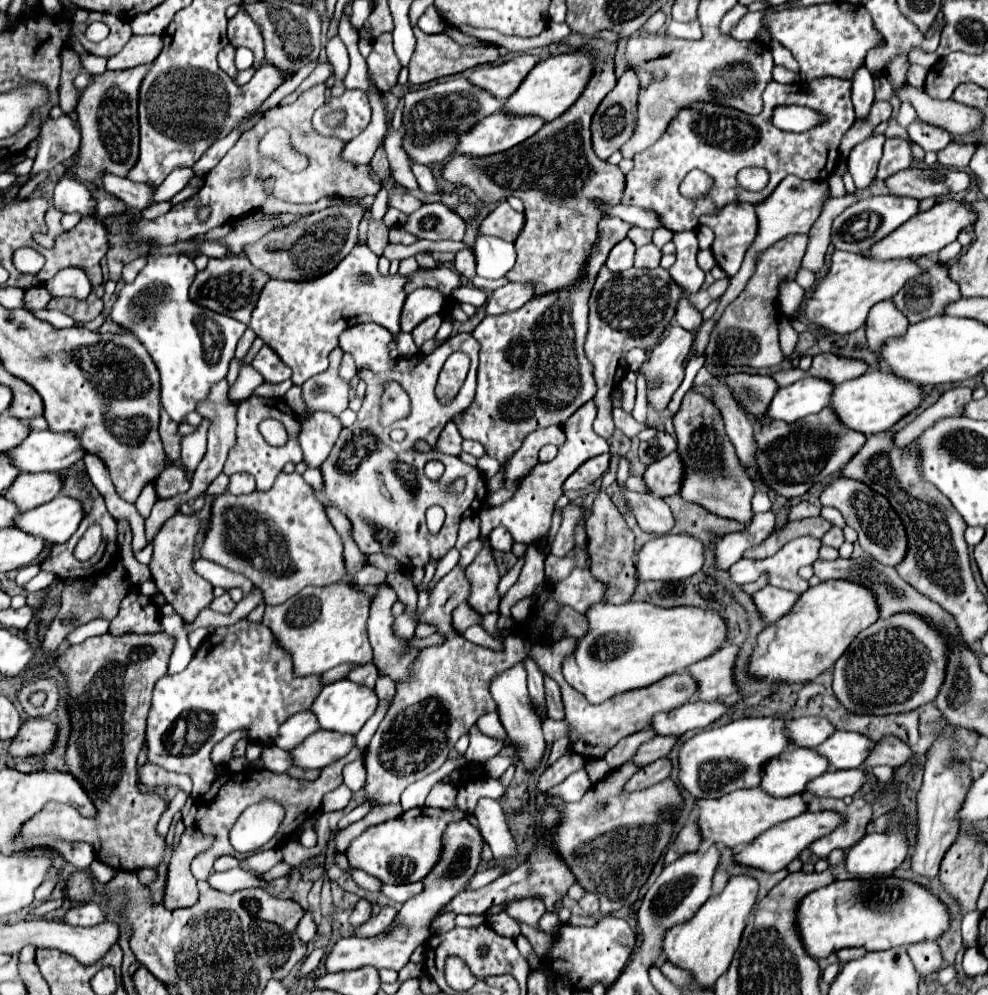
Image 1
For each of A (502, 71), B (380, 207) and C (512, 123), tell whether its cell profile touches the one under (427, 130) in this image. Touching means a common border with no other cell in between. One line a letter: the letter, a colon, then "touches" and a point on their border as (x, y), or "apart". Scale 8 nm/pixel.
A: touches (485, 89)
B: apart
C: touches (473, 127)

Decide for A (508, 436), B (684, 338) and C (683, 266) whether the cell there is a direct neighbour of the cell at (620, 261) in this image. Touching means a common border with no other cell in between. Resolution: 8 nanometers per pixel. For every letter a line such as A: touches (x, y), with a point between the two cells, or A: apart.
A: touches (612, 249)
B: apart
C: apart

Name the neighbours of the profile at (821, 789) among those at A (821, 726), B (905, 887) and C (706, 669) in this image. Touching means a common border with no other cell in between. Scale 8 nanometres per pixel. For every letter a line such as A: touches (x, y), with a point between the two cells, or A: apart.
A: apart
B: apart
C: apart

